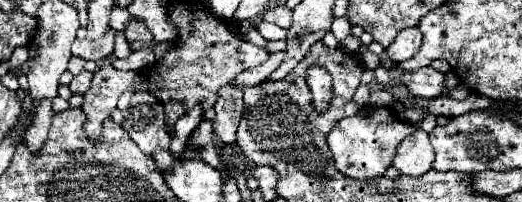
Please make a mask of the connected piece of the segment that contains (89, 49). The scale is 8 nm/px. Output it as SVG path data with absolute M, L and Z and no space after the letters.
M110 27L106 31L106 35L102 35L102 39L98 39L98 41L76 39L76 55L86 61L102 61L112 55L114 39L116 39L116 31Z

